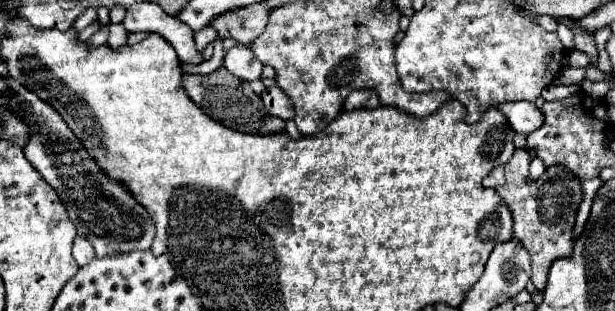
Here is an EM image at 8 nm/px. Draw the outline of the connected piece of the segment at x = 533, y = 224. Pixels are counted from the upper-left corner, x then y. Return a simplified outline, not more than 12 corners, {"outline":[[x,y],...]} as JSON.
{"outline":[[528,151],[482,183],[496,189],[544,291],[572,255],[582,183],[560,167],[530,181]]}

